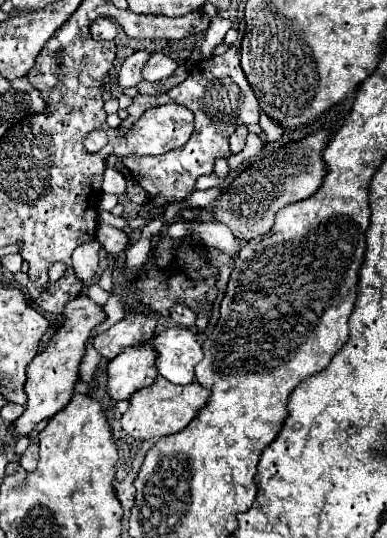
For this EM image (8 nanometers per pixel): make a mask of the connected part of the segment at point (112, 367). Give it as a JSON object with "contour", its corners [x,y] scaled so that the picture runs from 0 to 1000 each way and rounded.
{"contour":[[[339,643],[318,658],[297,662],[276,680],[276,721],[282,736],[297,743],[333,740],[349,725],[385,717],[401,703],[401,643]]]}

